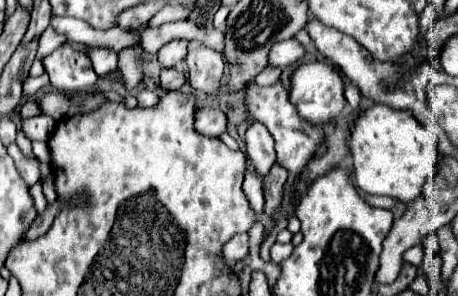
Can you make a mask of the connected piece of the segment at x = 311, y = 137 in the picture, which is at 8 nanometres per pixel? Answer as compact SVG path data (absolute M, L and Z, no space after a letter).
M255 83L247 87L245 91L245 103L251 111L253 119L259 119L265 123L265 127L269 129L271 137L275 139L275 153L277 153L277 163L279 167L287 169L293 175L299 175L305 171L307 163L315 157L319 145L325 139L325 131L323 127L315 127L313 123L307 123L305 119L299 119L295 105L289 101L289 93L287 89L283 89L281 83L275 83L271 87L257 87Z

